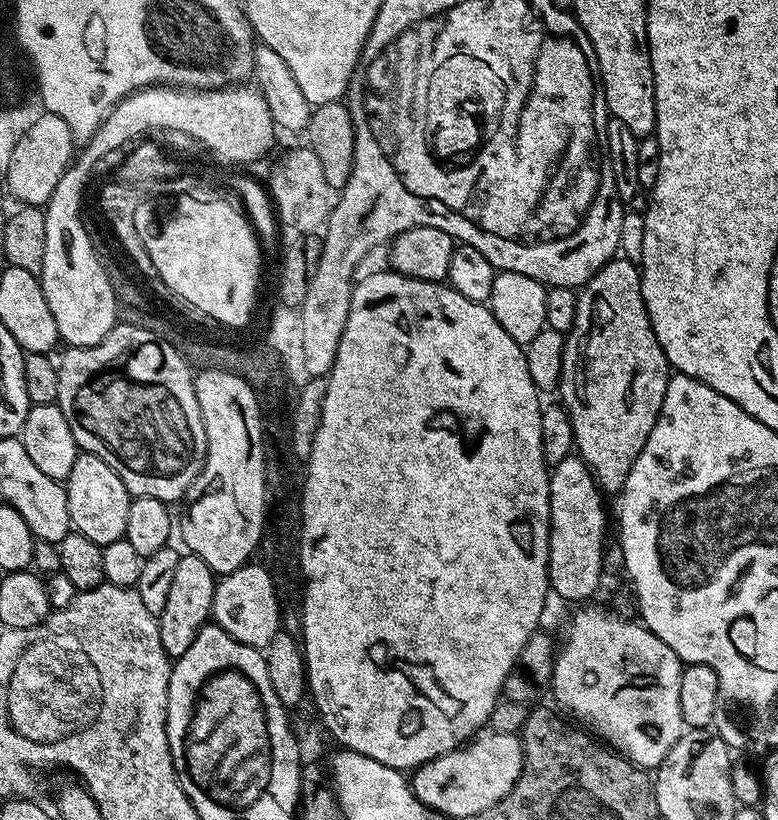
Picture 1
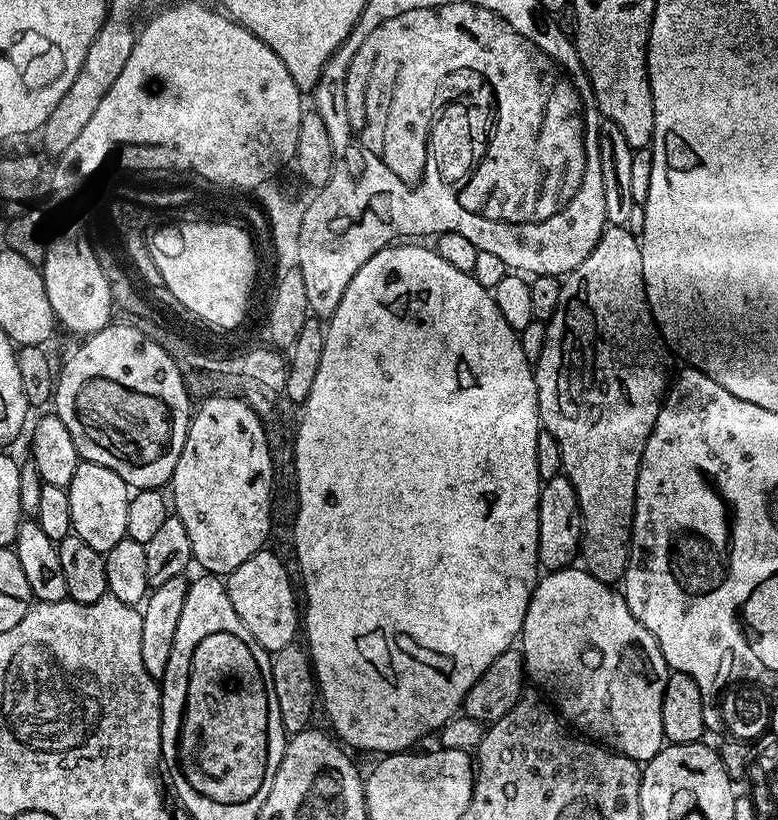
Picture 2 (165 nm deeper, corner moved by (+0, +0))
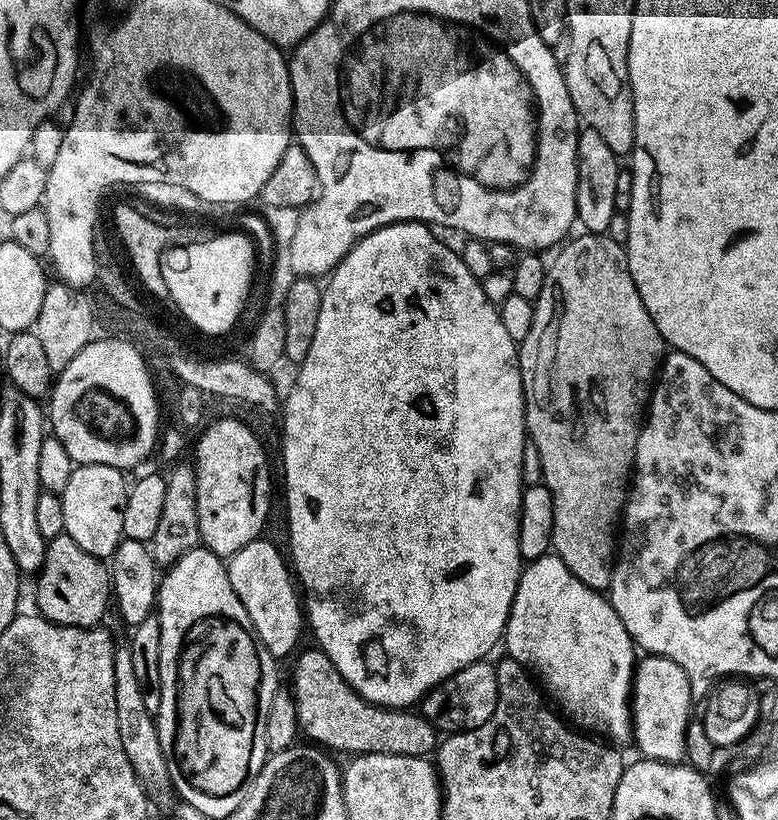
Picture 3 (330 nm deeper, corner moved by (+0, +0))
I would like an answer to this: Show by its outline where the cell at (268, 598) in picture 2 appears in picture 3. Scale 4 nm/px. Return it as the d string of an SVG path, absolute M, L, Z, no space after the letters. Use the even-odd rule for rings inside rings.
M267 538L251 540L246 546L242 546L242 550L227 557L226 567L230 586L234 586L238 602L246 606L246 614L250 614L250 622L254 622L254 630L262 646L266 646L266 650L274 657L283 658L293 651L292 656L297 651L296 643L300 640L302 600L293 573L286 563L285 553L274 547Z

